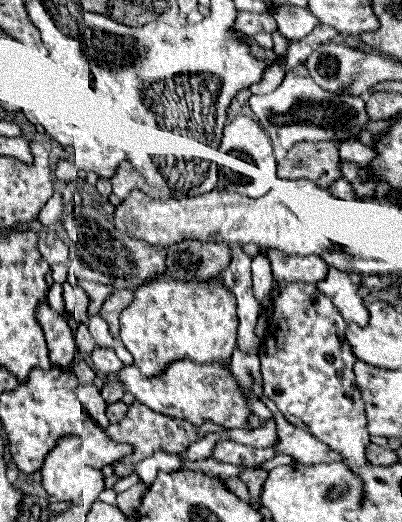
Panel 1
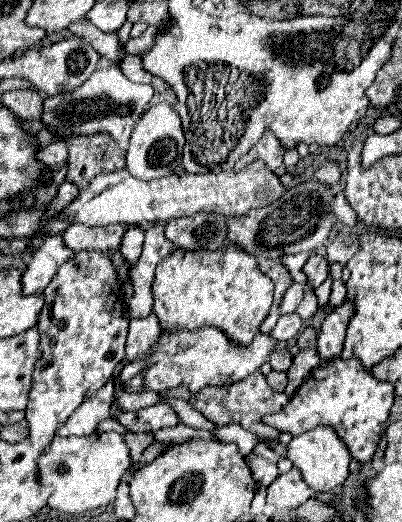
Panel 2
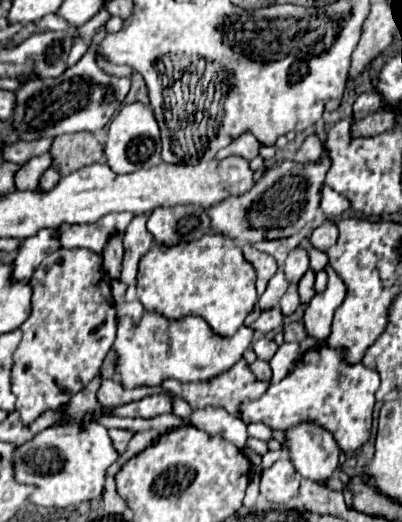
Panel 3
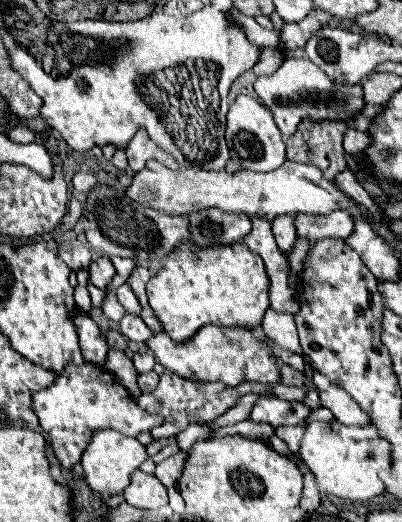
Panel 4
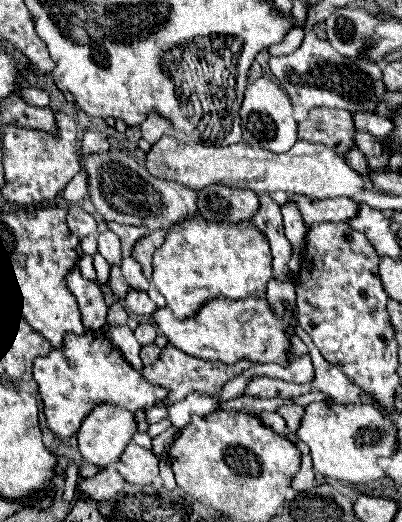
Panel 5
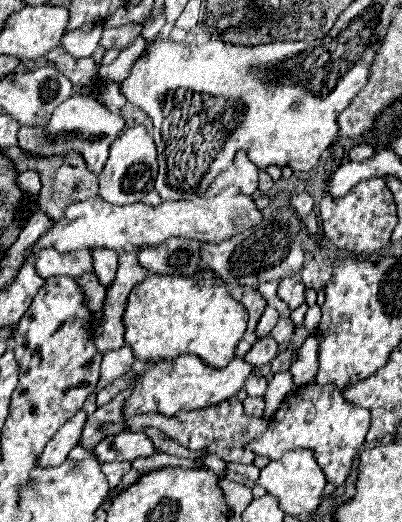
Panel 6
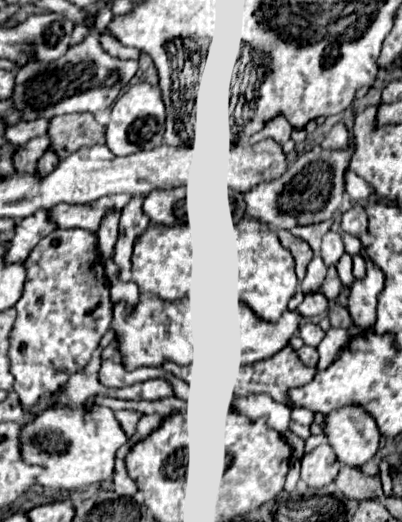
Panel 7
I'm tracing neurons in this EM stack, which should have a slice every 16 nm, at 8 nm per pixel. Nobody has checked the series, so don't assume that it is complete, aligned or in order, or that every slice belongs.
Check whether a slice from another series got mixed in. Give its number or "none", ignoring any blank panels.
none

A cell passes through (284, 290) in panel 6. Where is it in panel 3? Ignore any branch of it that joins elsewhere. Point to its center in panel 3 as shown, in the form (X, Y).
(298, 265)

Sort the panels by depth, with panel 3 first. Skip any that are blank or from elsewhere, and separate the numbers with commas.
3, 7, 5, 1, 2, 4, 6

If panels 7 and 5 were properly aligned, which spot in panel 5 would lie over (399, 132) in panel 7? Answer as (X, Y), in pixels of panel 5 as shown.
(29, 137)

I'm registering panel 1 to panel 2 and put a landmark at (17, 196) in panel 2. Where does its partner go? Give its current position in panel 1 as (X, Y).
(393, 191)

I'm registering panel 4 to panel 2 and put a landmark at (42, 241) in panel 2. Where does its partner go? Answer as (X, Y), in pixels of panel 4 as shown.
(374, 227)

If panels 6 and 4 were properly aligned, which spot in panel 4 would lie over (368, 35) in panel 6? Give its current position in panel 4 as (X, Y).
(5, 19)

